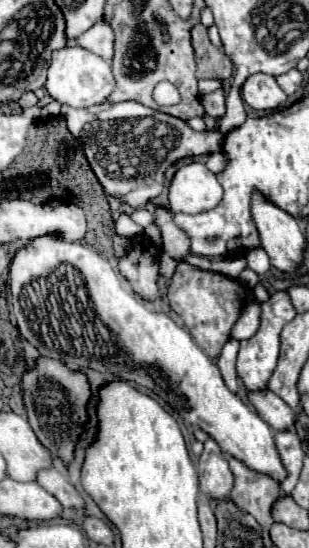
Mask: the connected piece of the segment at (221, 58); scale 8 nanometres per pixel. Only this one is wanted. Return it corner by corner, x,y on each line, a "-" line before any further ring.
197,23
191,31
191,43
195,49
195,59
197,59
197,79
209,79
209,77
217,77
221,81
229,79
233,73
233,63
229,61
229,57
209,41
207,37
207,29

